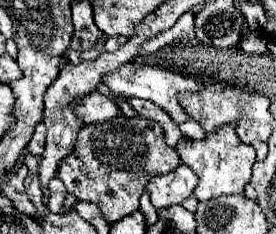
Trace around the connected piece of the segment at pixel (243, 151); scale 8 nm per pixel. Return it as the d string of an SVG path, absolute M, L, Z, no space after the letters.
M224 125L218 133L206 135L204 141L182 141L178 145L178 155L184 165L188 165L198 175L198 185L194 197L198 201L210 201L220 195L234 195L242 193L244 187L250 183L252 165L256 161L256 151L252 145L246 145L234 133L234 125Z

